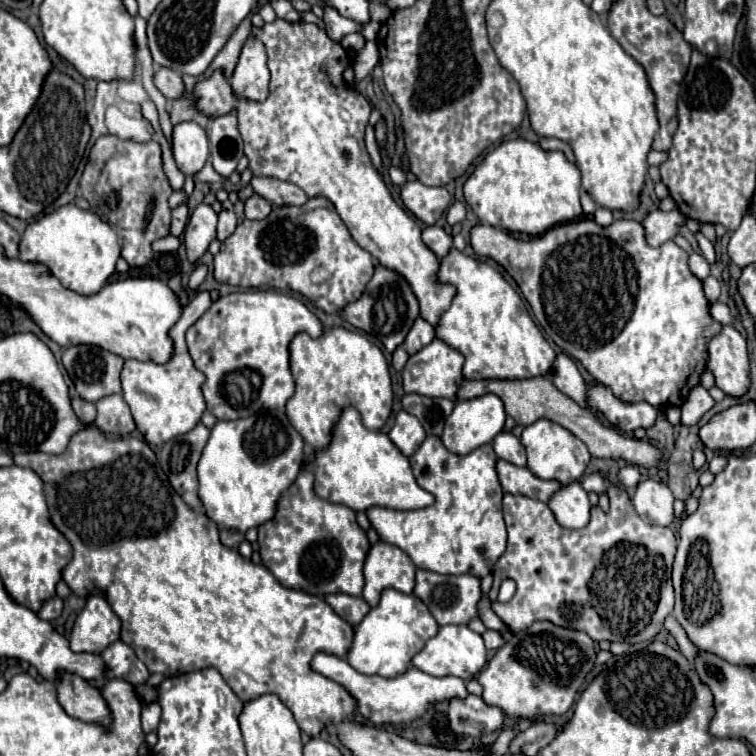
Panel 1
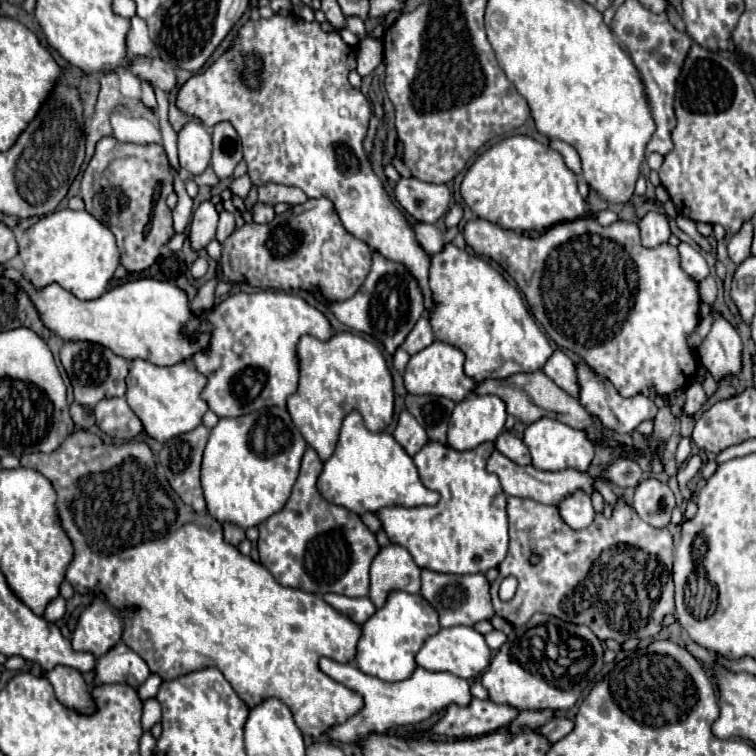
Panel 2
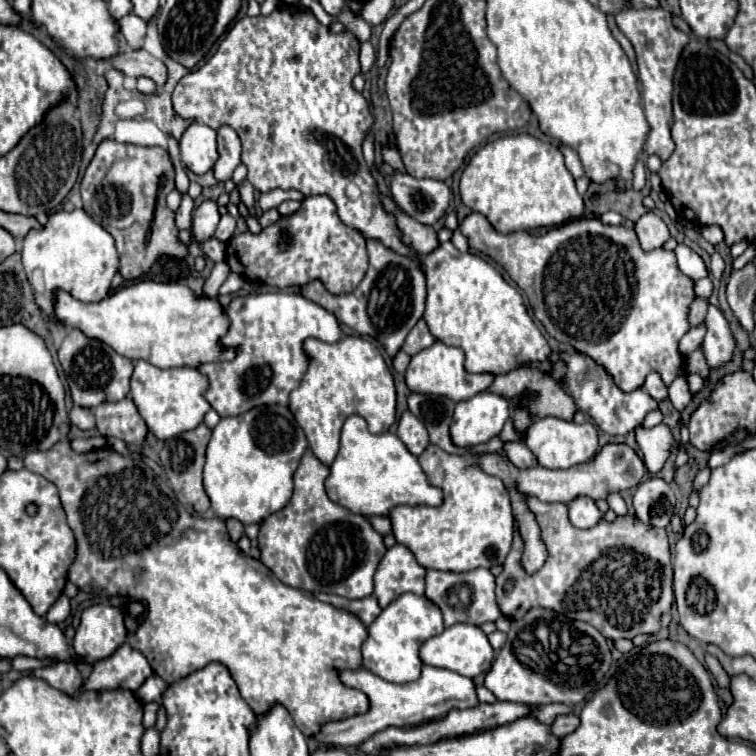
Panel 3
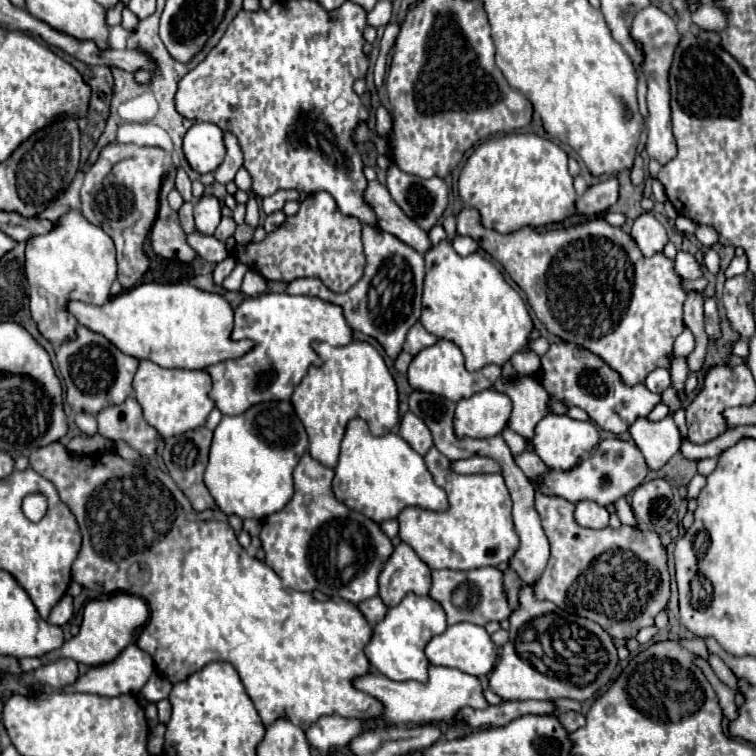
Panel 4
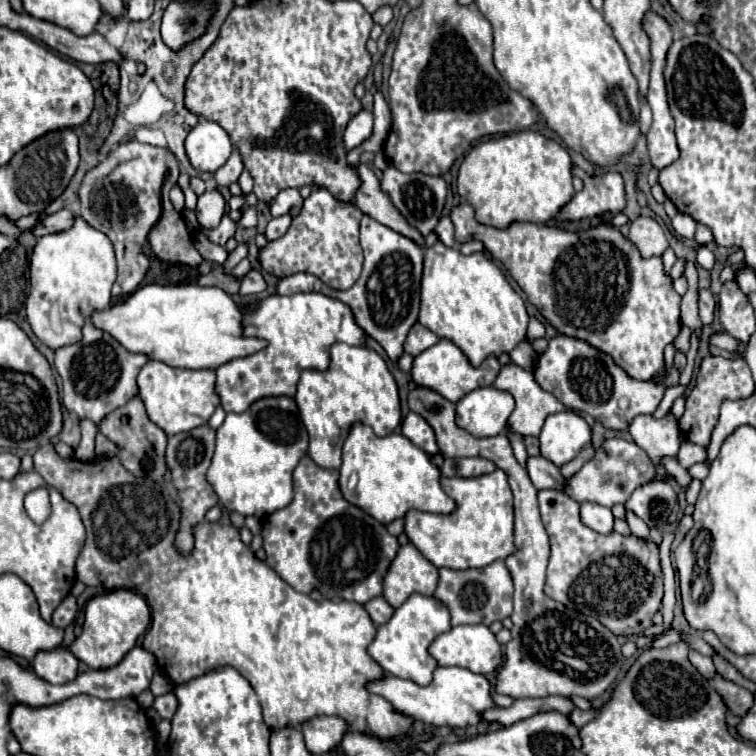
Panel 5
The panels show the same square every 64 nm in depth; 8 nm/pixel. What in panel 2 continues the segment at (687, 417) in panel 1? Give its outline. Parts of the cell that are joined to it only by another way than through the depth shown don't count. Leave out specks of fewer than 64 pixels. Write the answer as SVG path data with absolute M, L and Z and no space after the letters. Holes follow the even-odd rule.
M690 384L690 386L688 386L688 390L686 390L684 414L690 414L690 416L692 416L692 414L696 414L696 412L702 408L704 400L706 400L706 394L704 394L702 386L700 386L700 384Z

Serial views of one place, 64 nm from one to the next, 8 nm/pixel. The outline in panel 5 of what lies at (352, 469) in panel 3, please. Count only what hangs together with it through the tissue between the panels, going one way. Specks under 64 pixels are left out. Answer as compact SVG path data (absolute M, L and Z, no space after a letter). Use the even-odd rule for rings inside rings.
M356 422L350 428L350 434L344 442L340 490L350 504L356 504L364 512L372 514L382 524L404 518L410 510L434 514L452 514L456 510L456 502L442 490L440 468L432 462L430 454L416 448L416 444L398 432L378 438L374 430L362 422Z

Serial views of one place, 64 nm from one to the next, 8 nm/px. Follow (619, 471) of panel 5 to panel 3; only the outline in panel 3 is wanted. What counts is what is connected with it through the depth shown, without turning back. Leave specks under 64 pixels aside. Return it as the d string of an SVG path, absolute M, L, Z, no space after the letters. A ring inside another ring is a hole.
M606 444L600 448L600 452L584 462L584 464L576 464L568 470L548 470L548 468L528 468L528 470L516 470L504 456L500 454L484 454L478 458L480 468L486 474L494 474L498 478L502 478L502 482L506 486L522 486L524 484L524 494L528 496L536 496L544 502L566 502L570 504L574 498L578 496L588 496L592 500L606 500L608 494L612 492L622 492L628 488L634 488L640 484L646 466L642 462L642 458L626 444Z

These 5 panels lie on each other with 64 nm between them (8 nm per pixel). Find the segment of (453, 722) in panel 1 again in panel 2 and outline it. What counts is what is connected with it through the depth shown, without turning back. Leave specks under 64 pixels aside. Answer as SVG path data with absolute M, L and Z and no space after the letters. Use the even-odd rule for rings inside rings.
M472 698L470 706L450 706L446 714L426 732L438 736L454 736L454 738L472 738L494 732L498 728L510 726L510 722L520 712L508 704L496 704L492 700L476 700Z

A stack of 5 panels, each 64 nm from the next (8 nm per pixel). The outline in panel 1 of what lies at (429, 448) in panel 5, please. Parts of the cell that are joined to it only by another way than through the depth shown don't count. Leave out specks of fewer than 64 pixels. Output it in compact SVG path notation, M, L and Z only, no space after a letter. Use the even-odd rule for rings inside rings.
M402 410L396 414L396 424L388 436L400 448L400 452L404 456L412 456L424 442L426 432L424 432L422 424L416 420L416 416Z

